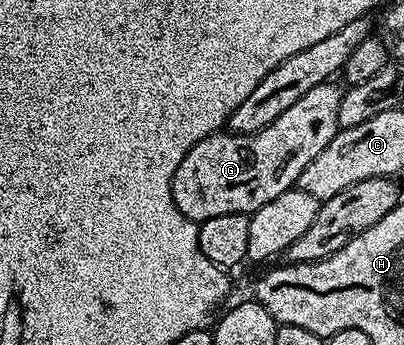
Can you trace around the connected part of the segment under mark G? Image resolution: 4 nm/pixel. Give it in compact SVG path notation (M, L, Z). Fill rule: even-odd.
M333 80L320 83L320 87L312 87L308 95L303 95L297 103L292 103L280 119L268 123L255 133L232 133L229 131L219 131L210 137L205 137L188 155L184 155L184 163L176 167L176 175L172 183L172 195L176 207L180 207L188 220L201 223L208 219L216 219L216 215L232 215L233 213L252 214L264 203L272 203L276 195L284 195L284 191L295 188L300 179L300 171L332 143L332 139L338 134L338 120L340 119L340 99L344 92L341 84Z

